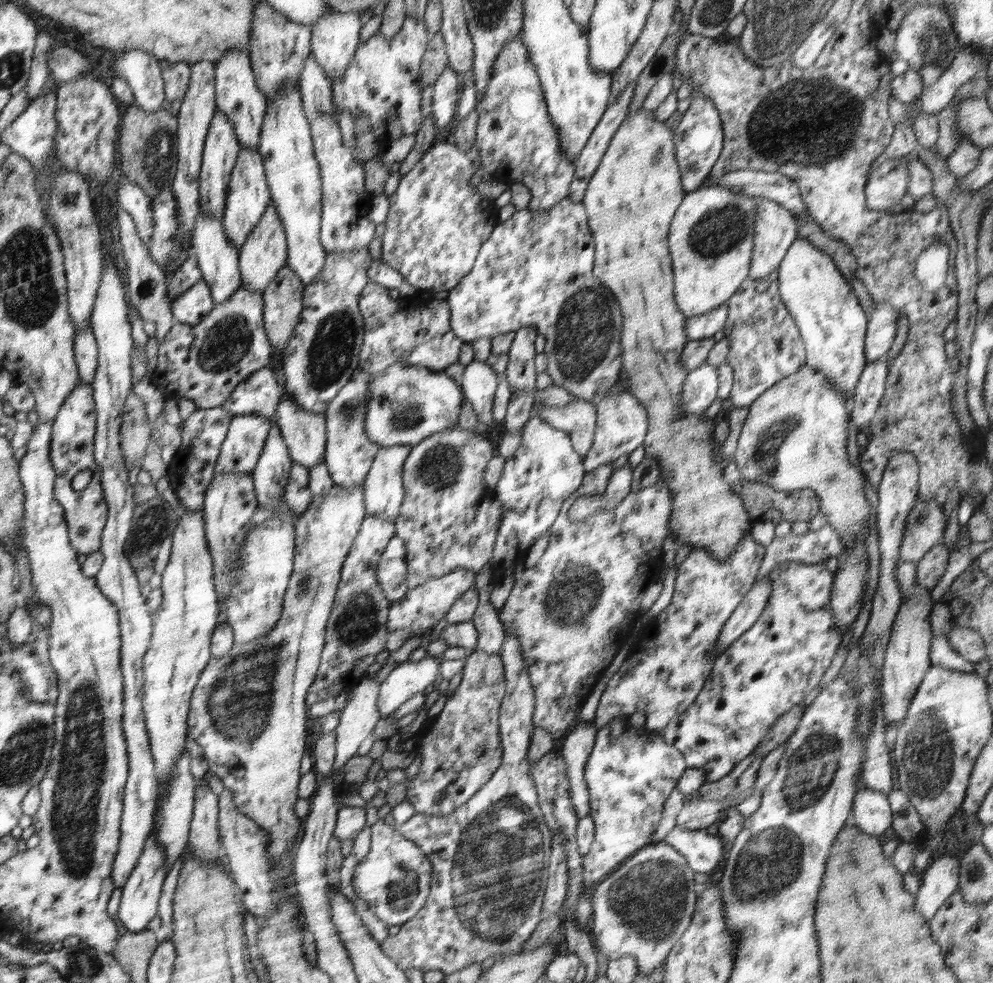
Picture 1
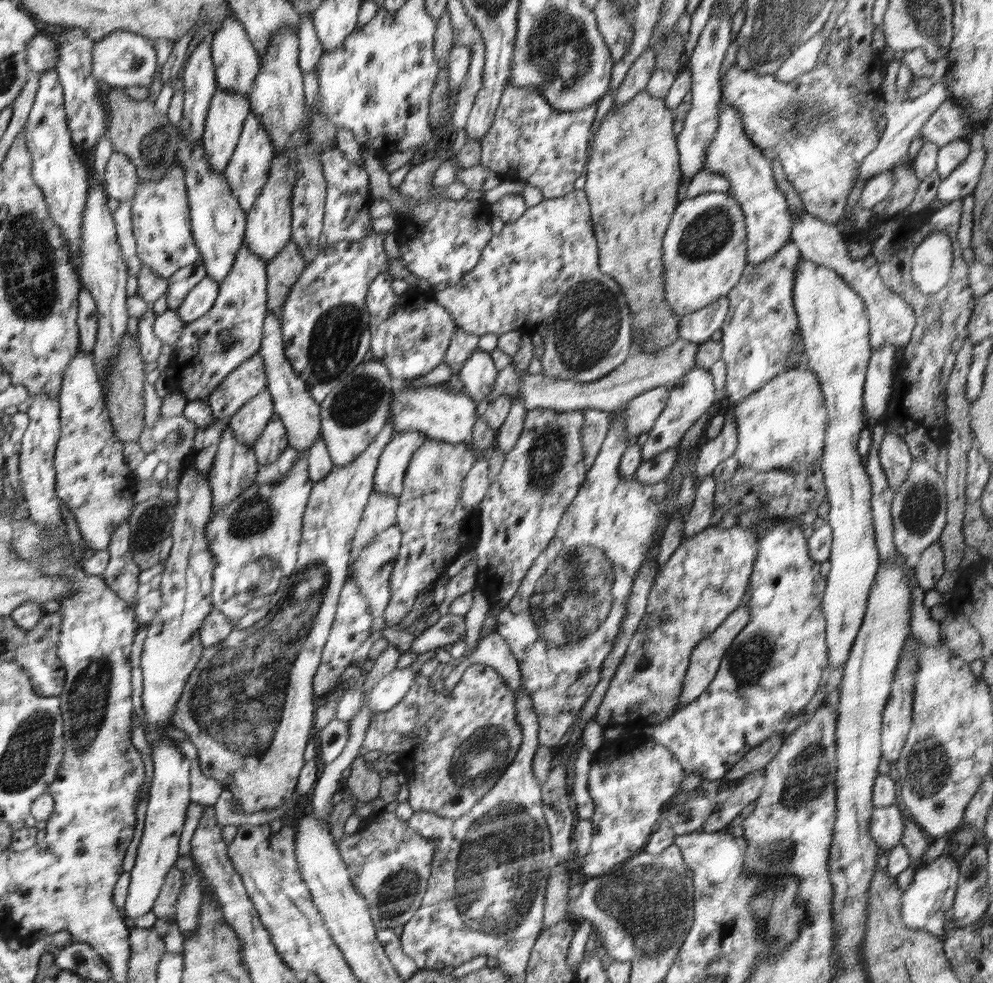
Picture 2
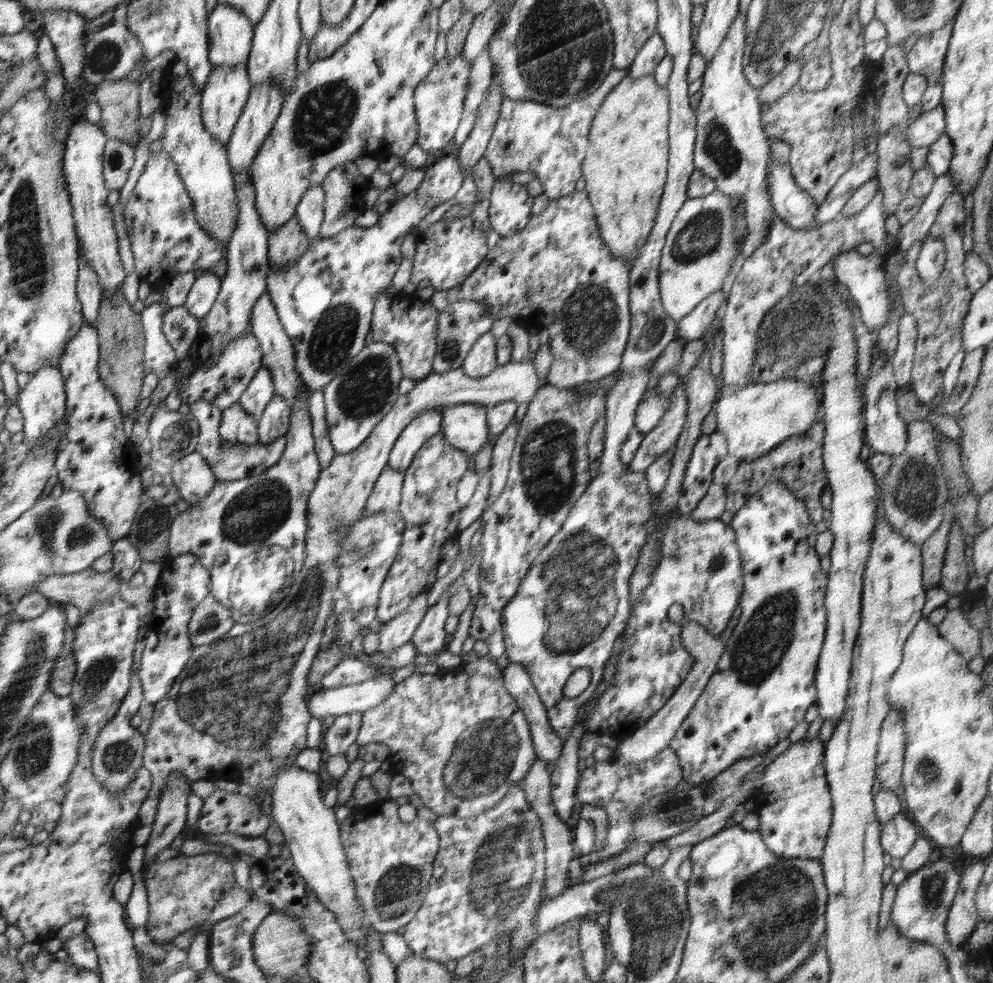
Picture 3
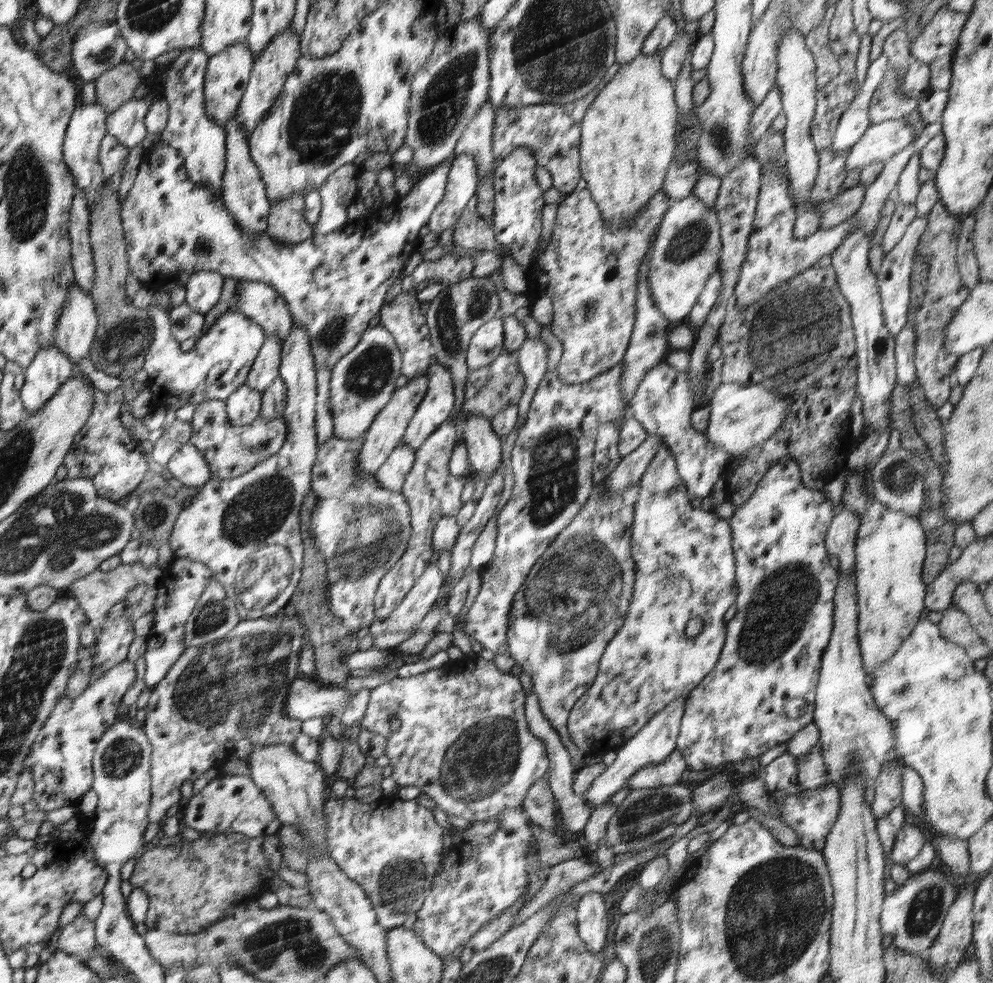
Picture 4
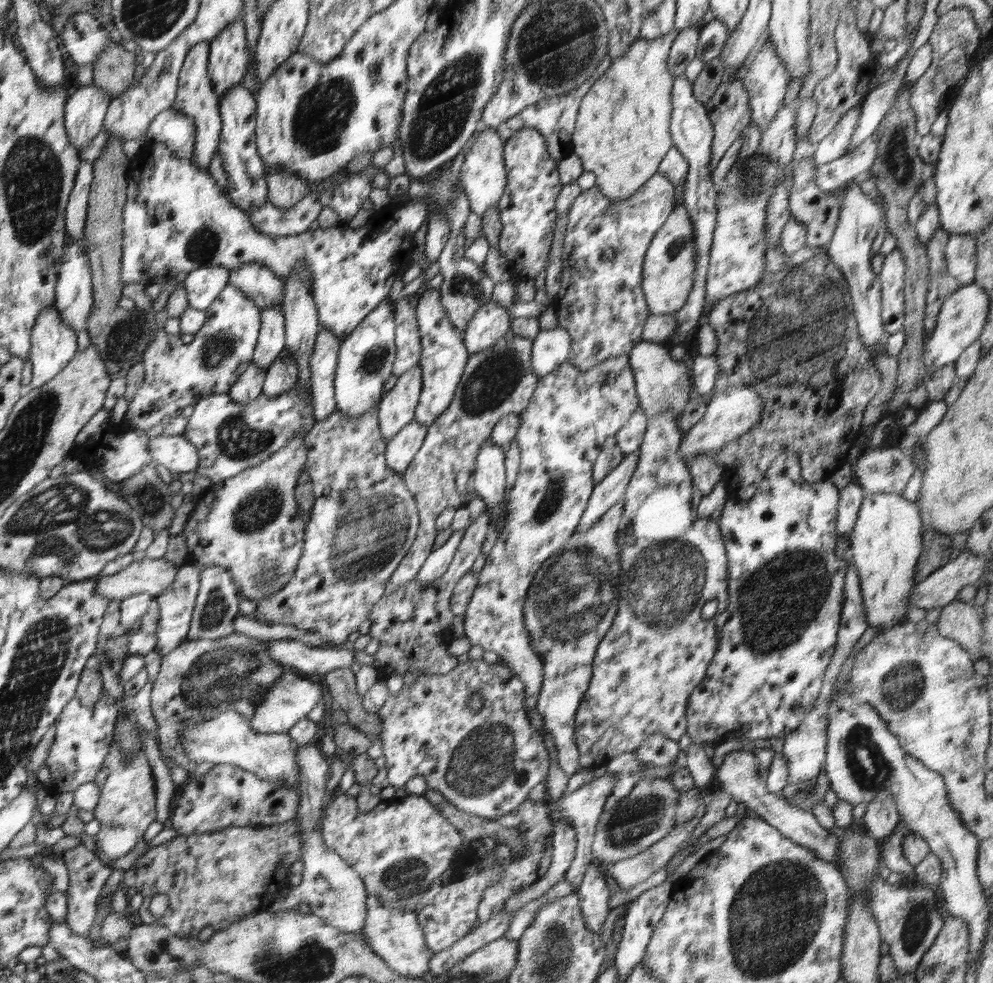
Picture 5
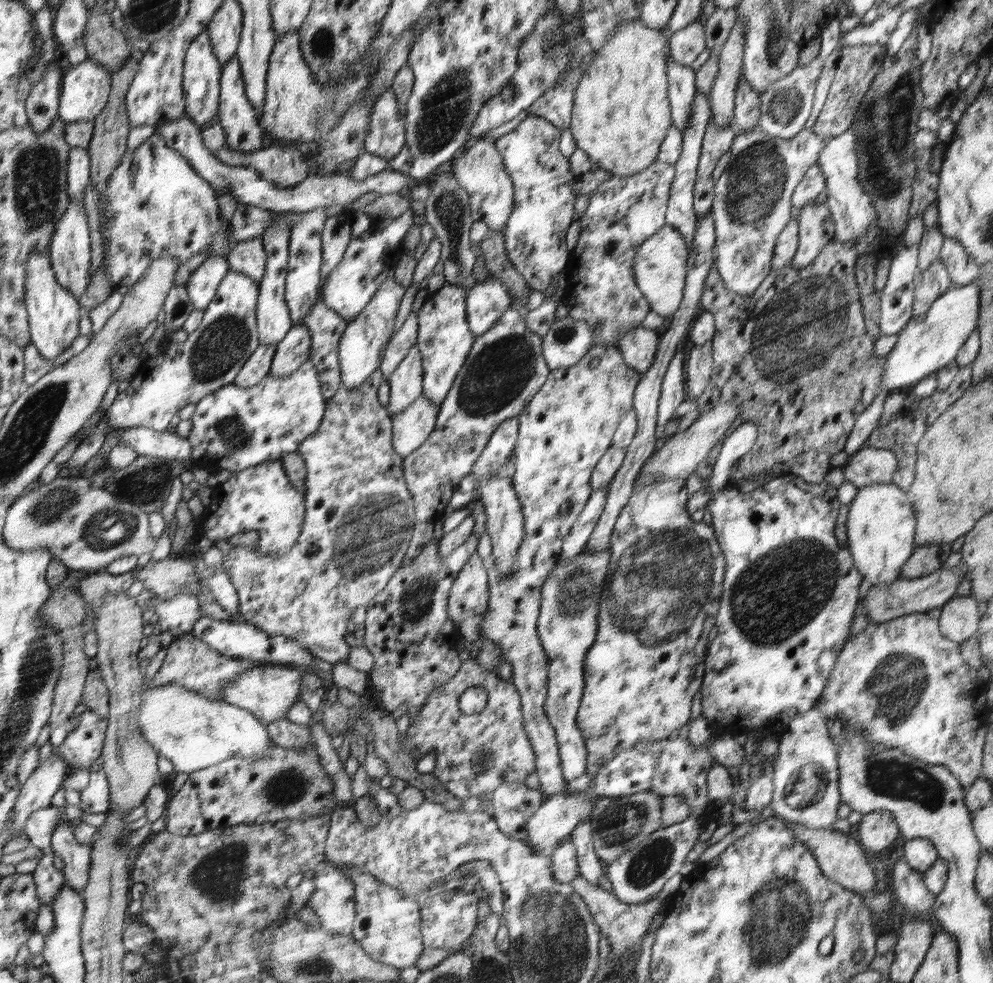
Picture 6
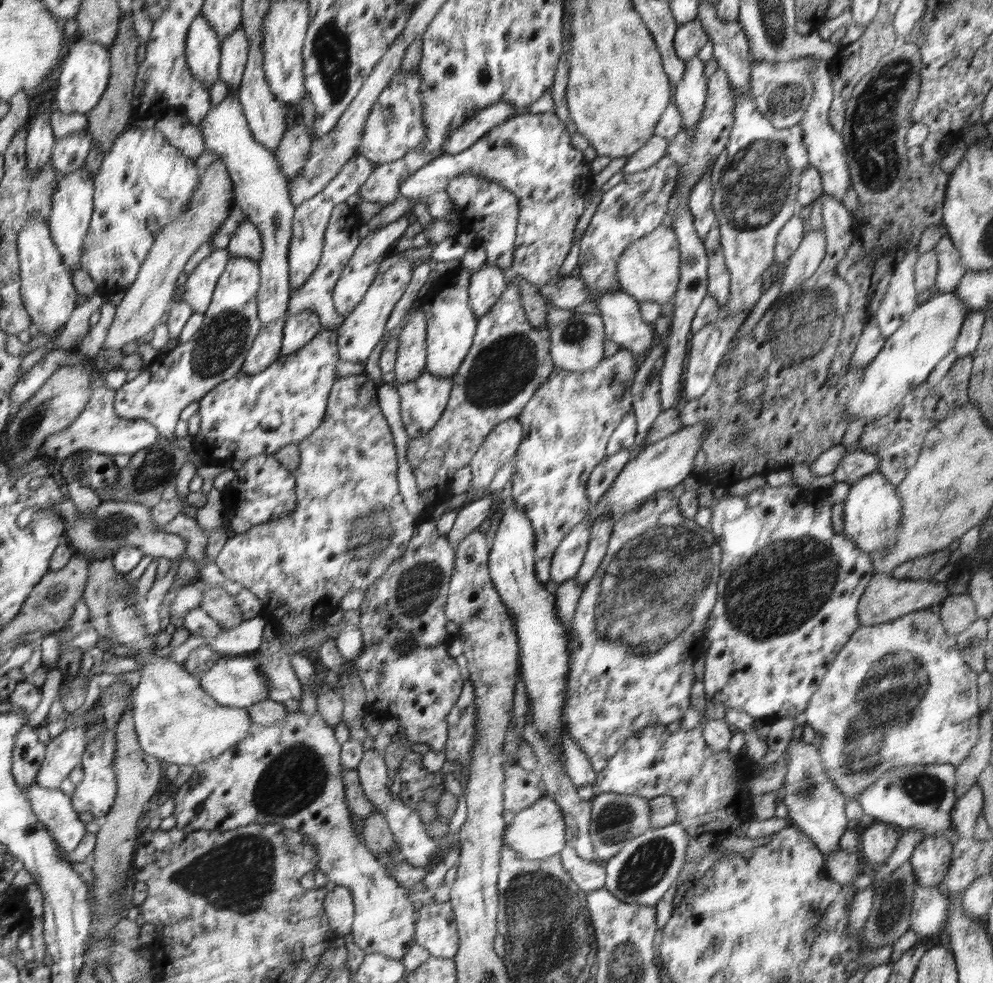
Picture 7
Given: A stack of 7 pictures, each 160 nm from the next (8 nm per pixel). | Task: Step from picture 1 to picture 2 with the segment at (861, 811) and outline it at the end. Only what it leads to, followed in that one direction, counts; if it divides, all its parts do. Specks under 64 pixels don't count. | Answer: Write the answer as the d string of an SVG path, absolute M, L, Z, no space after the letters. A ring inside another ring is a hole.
M898 806L873 807L869 822L869 833L882 852L888 852L901 843L904 832L904 815Z

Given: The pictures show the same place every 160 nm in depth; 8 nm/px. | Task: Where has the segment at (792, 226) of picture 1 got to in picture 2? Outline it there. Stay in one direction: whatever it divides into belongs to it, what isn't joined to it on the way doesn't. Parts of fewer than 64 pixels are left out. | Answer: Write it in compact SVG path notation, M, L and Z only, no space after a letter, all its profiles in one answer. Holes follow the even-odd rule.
M718 101L718 129L714 140L706 149L704 170L726 176L730 192L739 203L745 214L747 230L746 254L749 264L760 264L782 249L788 241L793 222L791 211L782 191L774 181L773 166L764 158L764 152L746 137L742 113L724 101Z

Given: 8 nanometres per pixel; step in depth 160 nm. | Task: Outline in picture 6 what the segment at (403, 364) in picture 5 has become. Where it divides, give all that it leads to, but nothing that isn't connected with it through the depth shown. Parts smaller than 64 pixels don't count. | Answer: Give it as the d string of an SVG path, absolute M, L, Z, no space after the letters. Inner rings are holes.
M411 312L397 332L393 334L384 352L384 357L382 357L381 368L379 368L384 378L388 379L391 377L391 374L405 360L409 350L417 344L418 327L417 314Z

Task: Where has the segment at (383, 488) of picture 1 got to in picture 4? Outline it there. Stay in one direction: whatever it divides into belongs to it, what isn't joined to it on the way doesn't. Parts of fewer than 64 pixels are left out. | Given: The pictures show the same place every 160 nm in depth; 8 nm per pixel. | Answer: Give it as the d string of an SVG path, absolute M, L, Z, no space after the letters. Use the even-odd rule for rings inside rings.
M433 356L425 376L428 389L406 429L404 441L418 450L434 430L451 416L454 408L452 373Z

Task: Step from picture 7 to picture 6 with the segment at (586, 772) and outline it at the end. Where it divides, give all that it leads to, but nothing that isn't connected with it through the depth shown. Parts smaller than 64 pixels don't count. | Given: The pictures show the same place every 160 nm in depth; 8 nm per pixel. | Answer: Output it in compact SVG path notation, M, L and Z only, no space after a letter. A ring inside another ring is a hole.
M584 549L577 557L565 563L556 563L546 582L542 584L540 616L537 634L547 662L547 697L544 703L546 719L554 728L559 748L563 777L574 780L586 773L587 752L584 738L576 724L585 685L584 659L596 639L598 631L598 603L606 588L611 550L600 552Z

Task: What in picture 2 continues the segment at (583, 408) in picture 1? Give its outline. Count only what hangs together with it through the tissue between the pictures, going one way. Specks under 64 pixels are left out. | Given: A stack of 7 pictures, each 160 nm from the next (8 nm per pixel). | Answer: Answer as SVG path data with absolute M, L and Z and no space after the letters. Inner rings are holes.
M581 409L584 415L581 441L583 444L583 463L589 469L600 452L603 440L609 430L609 413L598 409Z

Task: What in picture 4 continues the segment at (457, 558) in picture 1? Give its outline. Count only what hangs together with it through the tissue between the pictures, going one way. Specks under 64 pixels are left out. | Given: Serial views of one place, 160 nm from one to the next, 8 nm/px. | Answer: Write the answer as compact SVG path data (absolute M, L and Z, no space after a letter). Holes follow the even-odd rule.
M446 419L434 432L426 438L422 446L415 452L415 461L406 475L401 492L407 500L411 516L411 533L406 550L397 563L380 579L374 598L376 620L385 621L390 614L404 601L426 567L431 564L434 554L432 548L433 532L439 520L448 516L456 516L463 505L461 494L465 485L464 476L454 476L448 469L448 462L456 444L456 423L454 419Z

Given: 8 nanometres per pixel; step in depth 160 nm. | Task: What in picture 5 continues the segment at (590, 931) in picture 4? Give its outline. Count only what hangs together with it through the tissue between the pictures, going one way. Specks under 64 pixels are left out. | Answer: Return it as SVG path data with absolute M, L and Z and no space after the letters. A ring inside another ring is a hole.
M593 861L576 892L585 925L598 935L611 910L609 898L612 890L608 888L607 878L602 874L600 864Z

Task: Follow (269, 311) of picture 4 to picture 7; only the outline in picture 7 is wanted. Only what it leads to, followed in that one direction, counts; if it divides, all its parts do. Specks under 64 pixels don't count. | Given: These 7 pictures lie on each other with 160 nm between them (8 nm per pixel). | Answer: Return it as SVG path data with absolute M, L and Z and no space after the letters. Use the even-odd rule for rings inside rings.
M243 218L245 221L232 235L227 251L232 257L244 257L256 262L261 260L264 250L264 240L261 239L261 231L254 226L254 223Z

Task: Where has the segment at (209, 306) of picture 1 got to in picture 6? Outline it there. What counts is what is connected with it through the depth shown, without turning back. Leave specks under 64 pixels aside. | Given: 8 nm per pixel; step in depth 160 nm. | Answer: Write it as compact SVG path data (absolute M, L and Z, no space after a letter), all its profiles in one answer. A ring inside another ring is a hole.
M226 256L208 257L198 266L185 284L194 309L204 311L208 308L231 268Z

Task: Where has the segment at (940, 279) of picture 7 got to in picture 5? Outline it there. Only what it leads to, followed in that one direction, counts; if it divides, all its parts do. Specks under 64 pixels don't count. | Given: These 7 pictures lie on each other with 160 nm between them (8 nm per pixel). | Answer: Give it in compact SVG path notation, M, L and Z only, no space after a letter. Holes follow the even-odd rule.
M952 233L944 249L948 272L963 286L975 282L977 269L975 238Z

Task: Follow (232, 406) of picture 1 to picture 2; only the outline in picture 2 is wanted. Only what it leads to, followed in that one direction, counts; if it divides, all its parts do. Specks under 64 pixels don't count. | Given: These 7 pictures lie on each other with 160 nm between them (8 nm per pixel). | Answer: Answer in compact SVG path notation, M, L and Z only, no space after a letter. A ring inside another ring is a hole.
M257 353L231 372L209 397L214 419L229 423L252 398L266 390L264 359Z

